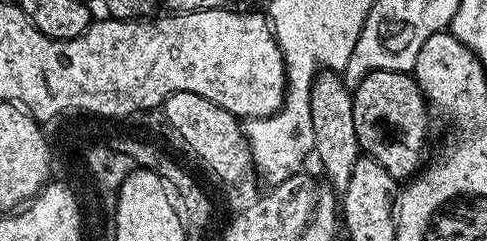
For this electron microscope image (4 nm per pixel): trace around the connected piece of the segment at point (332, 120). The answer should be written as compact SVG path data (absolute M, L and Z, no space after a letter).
M322 72L313 81L310 92L312 129L315 132L313 153L326 173L331 187L344 188L352 178L352 168L360 157L356 140L356 124L352 116L354 100L343 75L338 72Z

